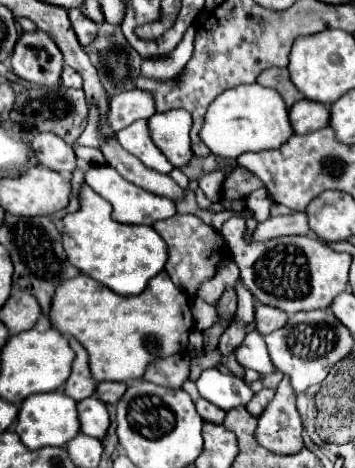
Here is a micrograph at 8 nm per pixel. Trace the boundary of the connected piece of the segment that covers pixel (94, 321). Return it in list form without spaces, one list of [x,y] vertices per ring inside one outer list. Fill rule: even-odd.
[[[162,270],[138,296],[120,296],[90,276],[76,276],[56,288],[52,310],[48,310],[52,328],[64,336],[76,338],[88,352],[92,378],[102,380],[138,380],[148,362],[184,352],[192,328],[192,314],[186,294]]]

